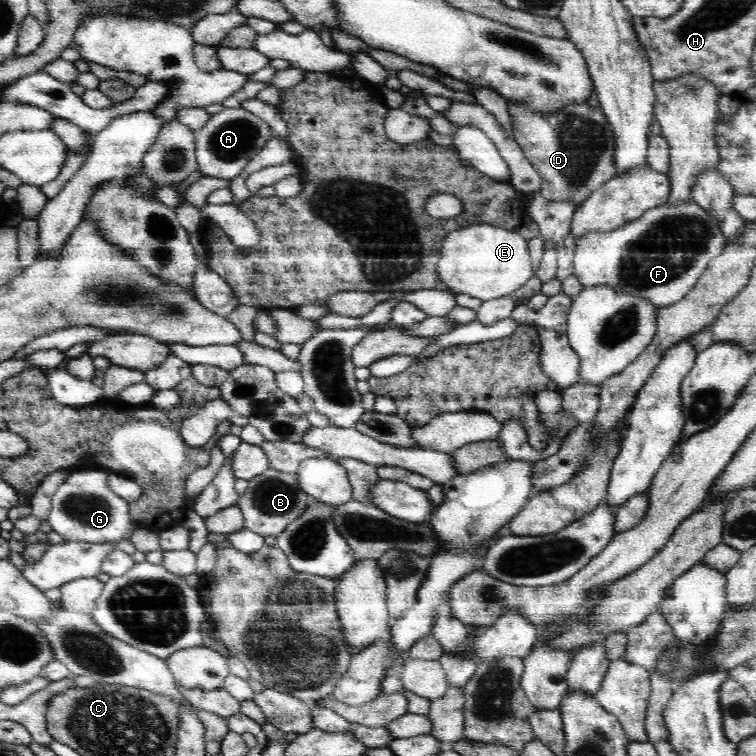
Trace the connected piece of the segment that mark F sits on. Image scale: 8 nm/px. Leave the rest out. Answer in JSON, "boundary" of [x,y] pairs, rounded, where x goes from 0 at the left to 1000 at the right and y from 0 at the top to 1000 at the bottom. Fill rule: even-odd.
{"boundary":[[[878,269],[816,303],[778,306],[762,317],[758,364],[769,372],[770,381],[807,378],[880,406],[902,397],[921,378],[938,347],[960,323],[947,284],[939,284],[923,269]]]}

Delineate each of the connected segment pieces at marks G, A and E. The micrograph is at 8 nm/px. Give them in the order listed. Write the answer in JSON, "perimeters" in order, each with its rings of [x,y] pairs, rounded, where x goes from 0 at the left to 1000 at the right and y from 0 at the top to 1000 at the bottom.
{"perimeters":[[[[101,616],[91,623],[87,638],[82,638],[69,656],[67,677],[62,687],[69,702],[95,717],[156,720],[161,714],[172,713],[176,702],[171,683],[172,667],[144,646],[143,624],[127,616]]],[[[295,142],[291,148],[278,153],[266,172],[258,175],[258,205],[263,226],[269,233],[307,238],[323,225],[332,209],[344,202],[357,183],[357,168],[339,151],[320,142]]],[[[646,295],[595,307],[585,320],[578,358],[582,372],[595,385],[622,389],[639,398],[679,392],[705,365],[700,325],[685,303],[672,304]]]]}

